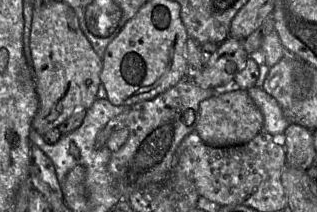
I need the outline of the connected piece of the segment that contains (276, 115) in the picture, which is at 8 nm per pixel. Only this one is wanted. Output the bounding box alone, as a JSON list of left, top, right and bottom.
[246,86,291,139]

